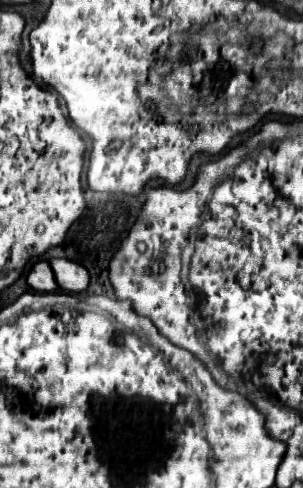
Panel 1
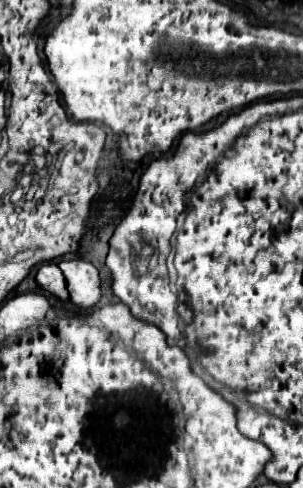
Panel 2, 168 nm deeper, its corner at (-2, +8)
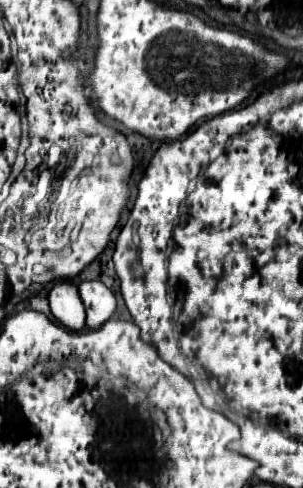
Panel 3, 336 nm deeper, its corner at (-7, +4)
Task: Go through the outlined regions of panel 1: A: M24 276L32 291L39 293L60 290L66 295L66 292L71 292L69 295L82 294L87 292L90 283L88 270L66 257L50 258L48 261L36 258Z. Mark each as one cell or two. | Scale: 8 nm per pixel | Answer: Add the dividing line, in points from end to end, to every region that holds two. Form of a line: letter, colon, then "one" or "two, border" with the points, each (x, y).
A: two, border (48, 261), (53, 275), (59, 289)

